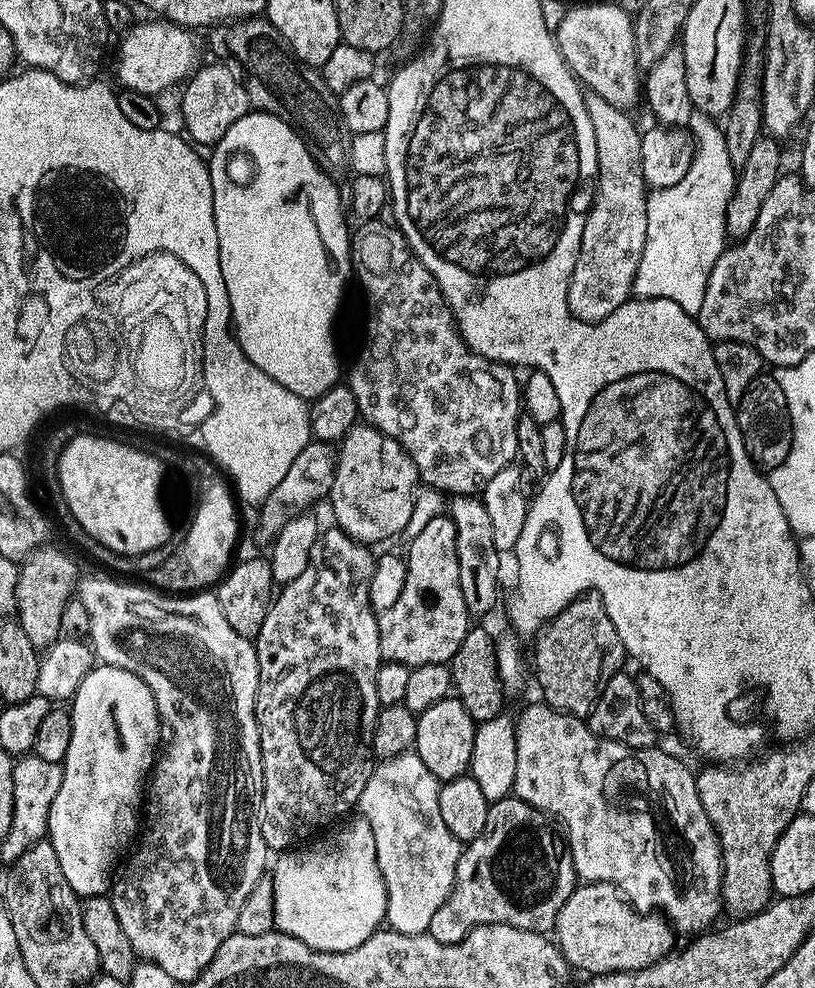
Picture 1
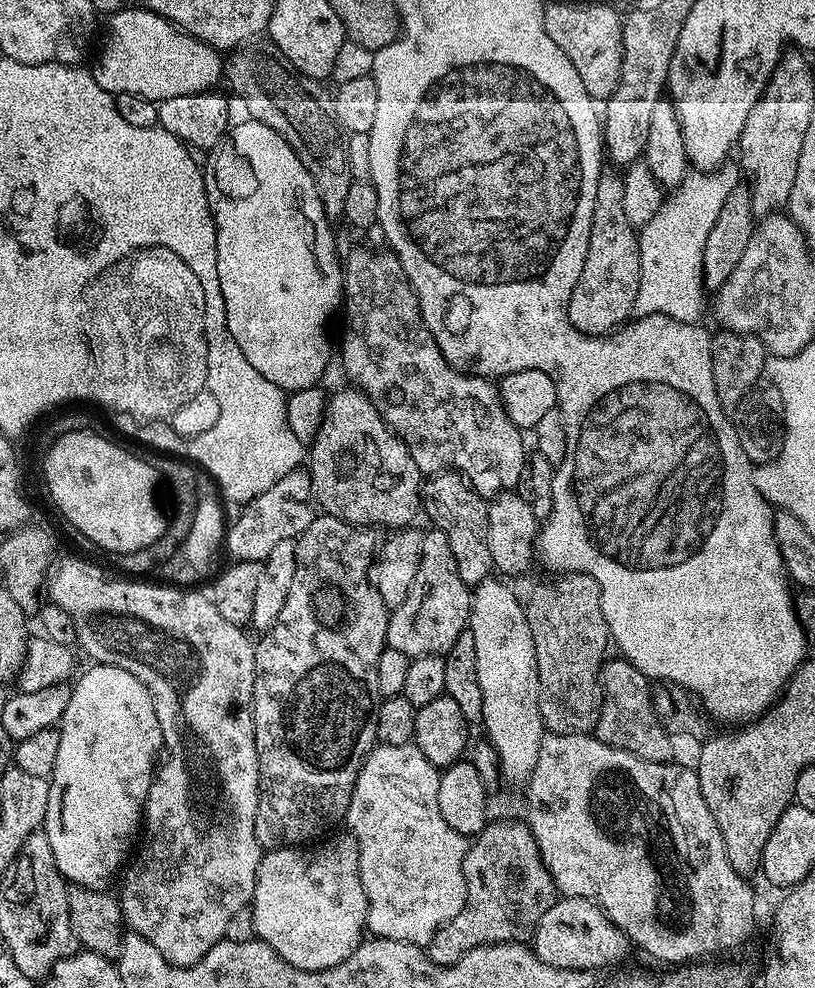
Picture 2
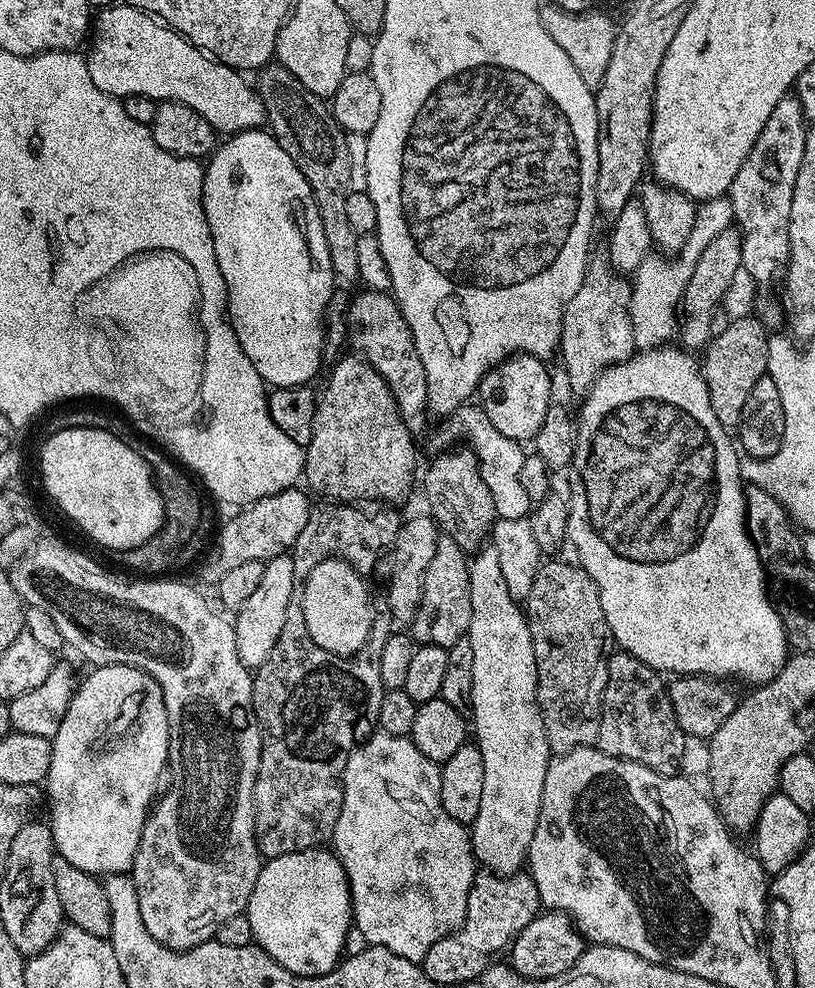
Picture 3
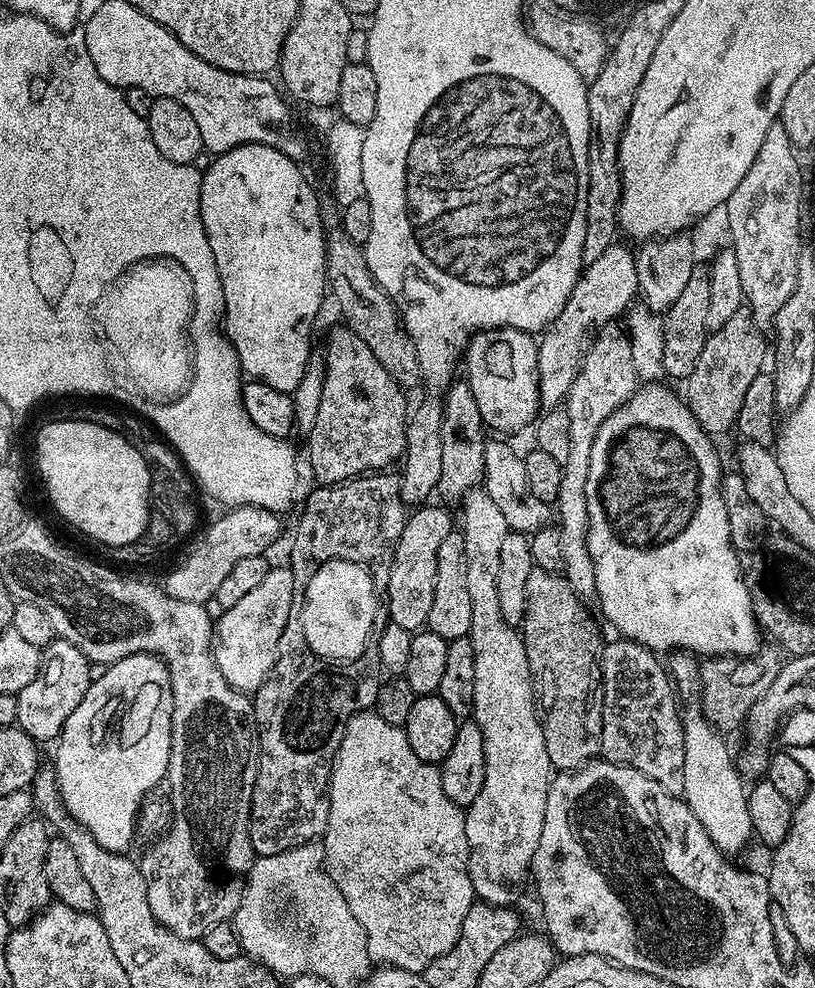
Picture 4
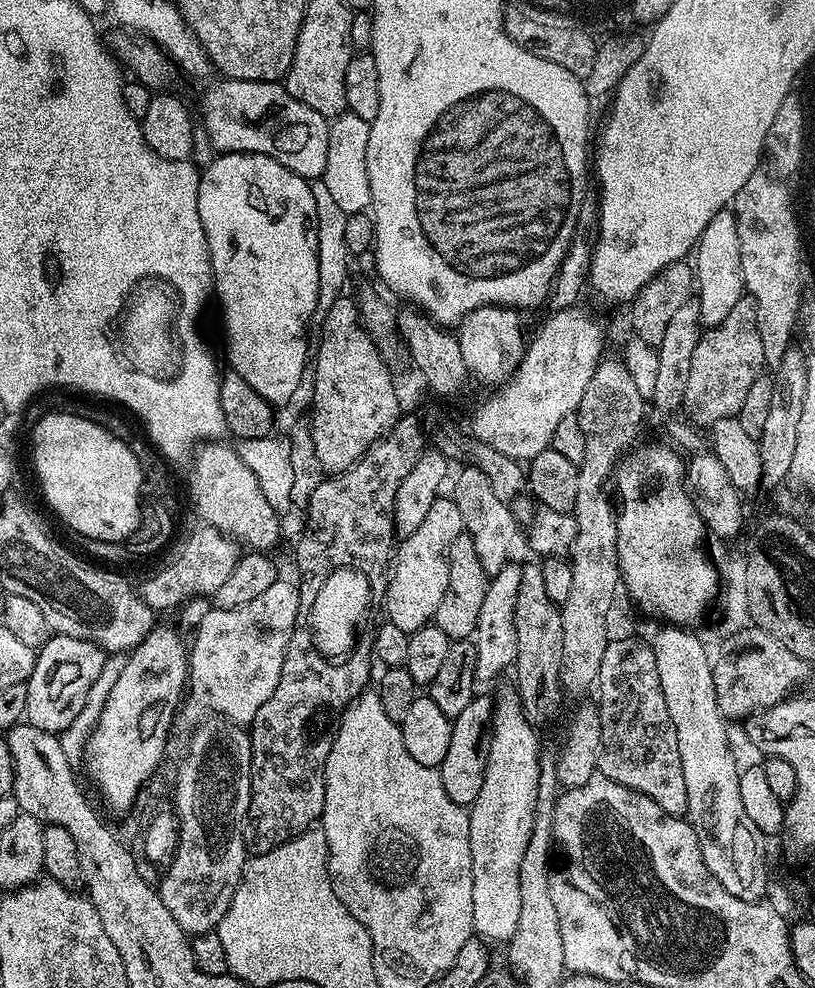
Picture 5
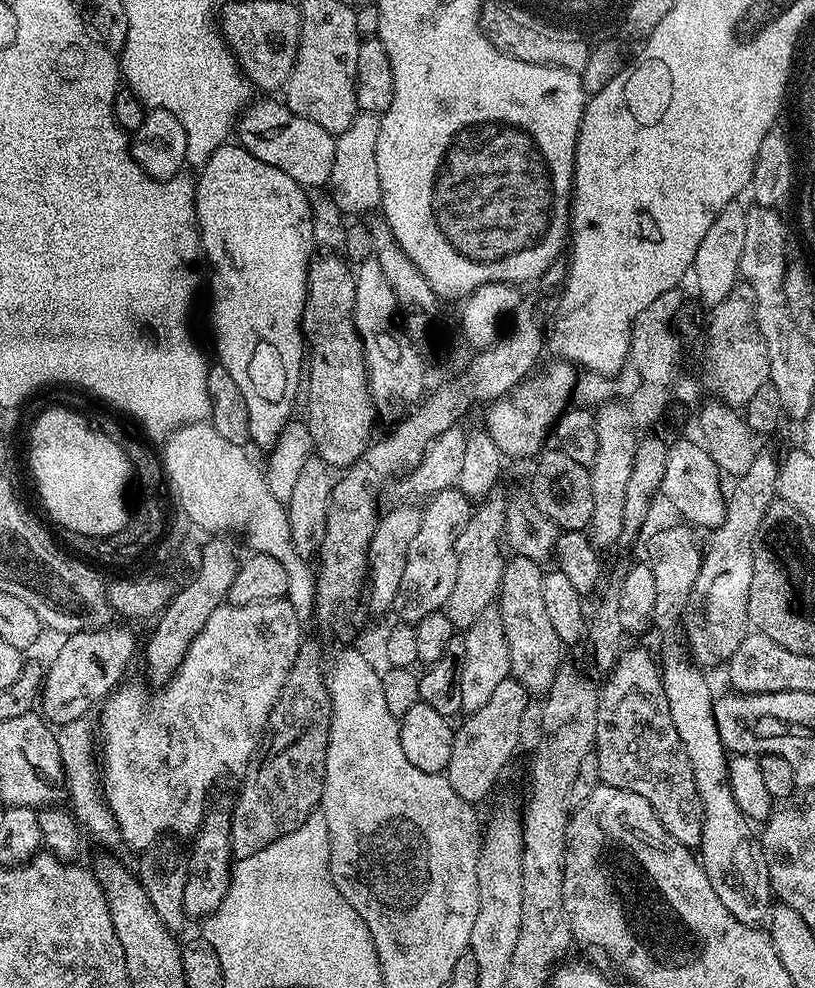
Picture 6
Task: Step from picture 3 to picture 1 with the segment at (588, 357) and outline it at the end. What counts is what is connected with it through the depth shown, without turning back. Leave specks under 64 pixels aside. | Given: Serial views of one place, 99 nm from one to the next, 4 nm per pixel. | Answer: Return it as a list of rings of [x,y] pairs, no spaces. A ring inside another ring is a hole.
[[[588,92],[585,95],[586,110],[590,114],[590,126],[594,126],[594,142],[598,150],[598,170],[596,171],[596,194],[592,198],[592,208],[588,211],[586,226],[582,230],[582,242],[574,262],[574,274],[568,287],[568,309],[579,320],[604,322],[612,316],[632,296],[632,283],[638,274],[638,262],[642,262],[642,250],[646,246],[646,206],[648,197],[644,175],[640,169],[641,129],[631,120],[623,108],[610,106],[606,98]]]

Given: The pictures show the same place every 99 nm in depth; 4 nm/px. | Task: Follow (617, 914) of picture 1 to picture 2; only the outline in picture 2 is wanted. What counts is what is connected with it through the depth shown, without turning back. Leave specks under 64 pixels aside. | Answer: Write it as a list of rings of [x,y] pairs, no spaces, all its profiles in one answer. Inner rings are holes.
[[[566,896],[542,914],[530,936],[530,947],[542,962],[555,968],[573,968],[579,972],[604,968],[616,964],[628,956],[630,941],[624,932],[619,932],[609,916],[593,900]]]

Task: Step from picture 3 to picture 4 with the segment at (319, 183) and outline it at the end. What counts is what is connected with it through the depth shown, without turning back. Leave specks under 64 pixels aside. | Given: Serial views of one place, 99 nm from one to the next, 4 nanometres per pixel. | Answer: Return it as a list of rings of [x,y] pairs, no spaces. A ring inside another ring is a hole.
[[[339,230],[329,231],[324,246],[326,250],[326,277],[330,296],[336,299],[340,312],[344,315],[345,327],[354,331],[358,338],[366,342],[366,346],[374,353],[374,358],[382,363],[382,368],[406,392],[421,387],[423,376],[421,374],[420,359],[417,348],[404,329],[396,305],[389,296],[376,284],[370,274],[369,266],[361,245],[350,242],[346,234]]]

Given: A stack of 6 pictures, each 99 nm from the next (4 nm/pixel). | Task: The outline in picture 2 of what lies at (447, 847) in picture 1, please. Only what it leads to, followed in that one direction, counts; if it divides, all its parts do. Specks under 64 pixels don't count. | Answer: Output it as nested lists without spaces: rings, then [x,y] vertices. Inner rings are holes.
[[[415,743],[402,746],[380,744],[372,749],[360,767],[346,817],[347,831],[358,842],[358,866],[362,888],[368,899],[367,931],[382,940],[397,940],[426,946],[436,931],[449,924],[468,902],[464,859],[470,844],[447,824],[438,810],[438,782],[441,769],[422,754]]]

